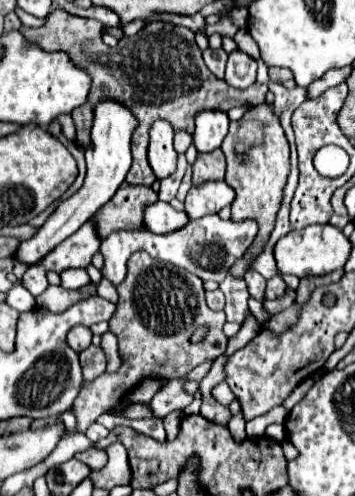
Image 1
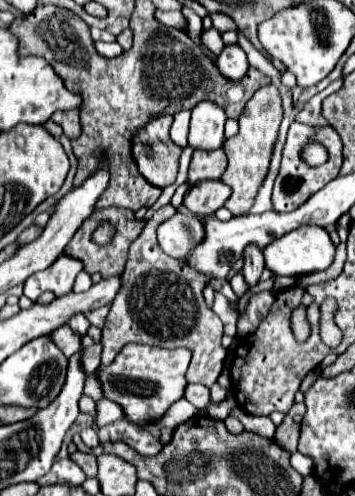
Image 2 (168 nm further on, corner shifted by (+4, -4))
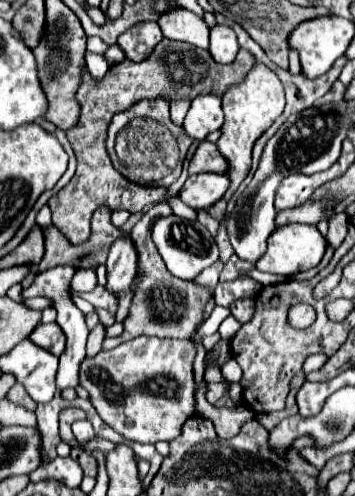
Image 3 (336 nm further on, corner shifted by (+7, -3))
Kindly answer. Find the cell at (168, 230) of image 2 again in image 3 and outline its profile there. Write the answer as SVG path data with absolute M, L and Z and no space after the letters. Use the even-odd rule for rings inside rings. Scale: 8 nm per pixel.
M167 216L155 222L153 242L161 258L165 260L169 272L181 280L195 280L207 266L211 266L219 258L215 238L209 234L209 230L199 222L189 222L179 216Z

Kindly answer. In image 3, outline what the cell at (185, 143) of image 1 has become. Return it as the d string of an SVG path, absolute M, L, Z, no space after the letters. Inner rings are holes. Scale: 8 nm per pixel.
M181 98L181 100L171 102L171 120L173 120L173 124L177 124L177 126L183 124L183 118L189 110L189 104L191 104L189 98Z

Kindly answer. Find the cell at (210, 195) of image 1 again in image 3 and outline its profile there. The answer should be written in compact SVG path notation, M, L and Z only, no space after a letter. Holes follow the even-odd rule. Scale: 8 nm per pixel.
M197 174L189 176L187 182L183 184L179 198L195 208L195 210L207 210L211 208L217 200L223 198L223 194L229 188L229 176L227 174Z

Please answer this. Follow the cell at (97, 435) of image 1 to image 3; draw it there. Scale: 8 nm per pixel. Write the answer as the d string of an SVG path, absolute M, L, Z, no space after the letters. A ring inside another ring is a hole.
M89 420L73 422L73 434L75 434L75 438L77 438L79 442L85 442L85 440L89 440L89 438L93 438L93 436L95 436L93 426L91 426L91 422L89 422Z

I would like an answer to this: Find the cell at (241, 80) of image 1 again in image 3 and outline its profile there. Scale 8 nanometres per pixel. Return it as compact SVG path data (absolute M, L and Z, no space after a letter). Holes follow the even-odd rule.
M215 24L209 30L211 30L209 32L209 52L211 52L213 60L217 60L219 64L233 62L237 56L237 50L239 50L235 32L225 24Z

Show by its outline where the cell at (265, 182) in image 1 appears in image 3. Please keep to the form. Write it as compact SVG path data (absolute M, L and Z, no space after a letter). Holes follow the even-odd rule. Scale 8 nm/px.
M255 62L253 68L247 72L241 84L233 84L225 90L223 94L223 112L225 112L225 122L221 126L221 138L217 140L219 152L227 158L229 162L229 180L231 186L225 192L225 200L231 198L235 188L243 182L251 168L251 150L255 140L275 122L277 116L281 116L285 106L285 96L283 96L283 84L279 82L277 74L269 70L265 64Z

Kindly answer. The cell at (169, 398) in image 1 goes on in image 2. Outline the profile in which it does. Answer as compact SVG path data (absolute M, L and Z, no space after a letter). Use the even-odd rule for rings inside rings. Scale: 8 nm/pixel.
M188 383L184 389L184 399L190 401L194 407L206 407L210 401L210 391L200 383Z

